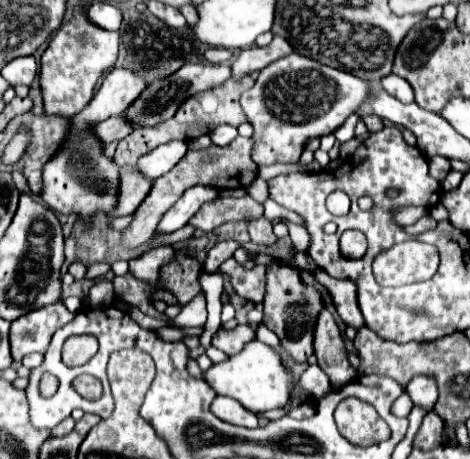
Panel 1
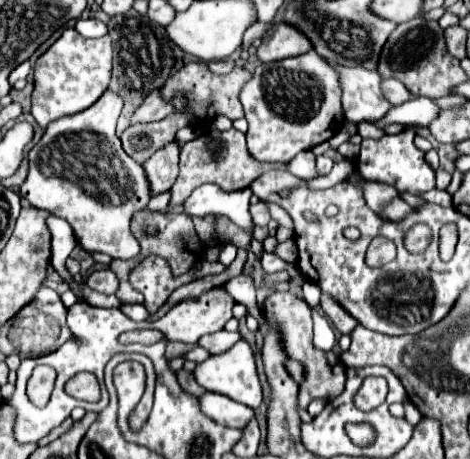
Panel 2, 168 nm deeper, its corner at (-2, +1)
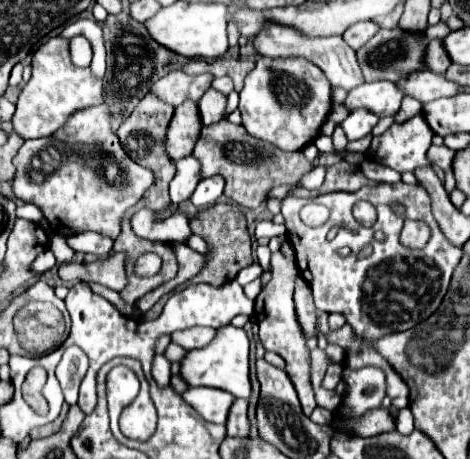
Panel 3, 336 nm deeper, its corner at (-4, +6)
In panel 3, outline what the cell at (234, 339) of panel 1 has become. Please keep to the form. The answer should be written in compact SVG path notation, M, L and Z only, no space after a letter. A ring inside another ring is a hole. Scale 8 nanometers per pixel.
M202 326L186 328L186 330L180 330L180 332L174 332L172 334L172 342L182 346L184 350L204 348L214 338L214 332L216 332L214 328L202 328Z

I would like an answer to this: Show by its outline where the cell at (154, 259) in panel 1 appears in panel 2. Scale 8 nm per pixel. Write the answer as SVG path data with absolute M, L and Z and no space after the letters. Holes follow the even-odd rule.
M106 89L86 113L52 121L40 143L30 149L30 171L20 193L30 205L66 219L86 251L106 253L114 259L132 259L138 255L140 245L130 233L130 219L148 205L150 189L142 165L124 153L116 137L116 119L122 107L124 99ZM86 133L104 137L104 145L90 145Z

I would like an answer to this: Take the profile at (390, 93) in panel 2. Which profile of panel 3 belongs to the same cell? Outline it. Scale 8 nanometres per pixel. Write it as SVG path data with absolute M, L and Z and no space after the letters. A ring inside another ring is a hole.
M366 82L348 94L344 106L350 112L356 108L366 108L378 118L384 118L394 116L398 112L402 98L402 92L392 82Z

